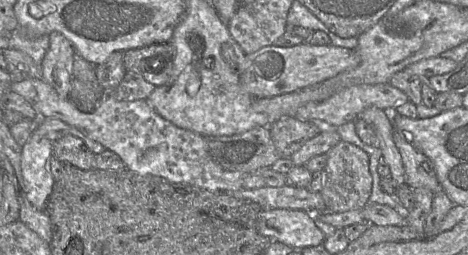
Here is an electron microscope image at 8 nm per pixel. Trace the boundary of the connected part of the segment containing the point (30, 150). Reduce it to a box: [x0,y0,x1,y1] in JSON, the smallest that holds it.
[22,131,55,211]

